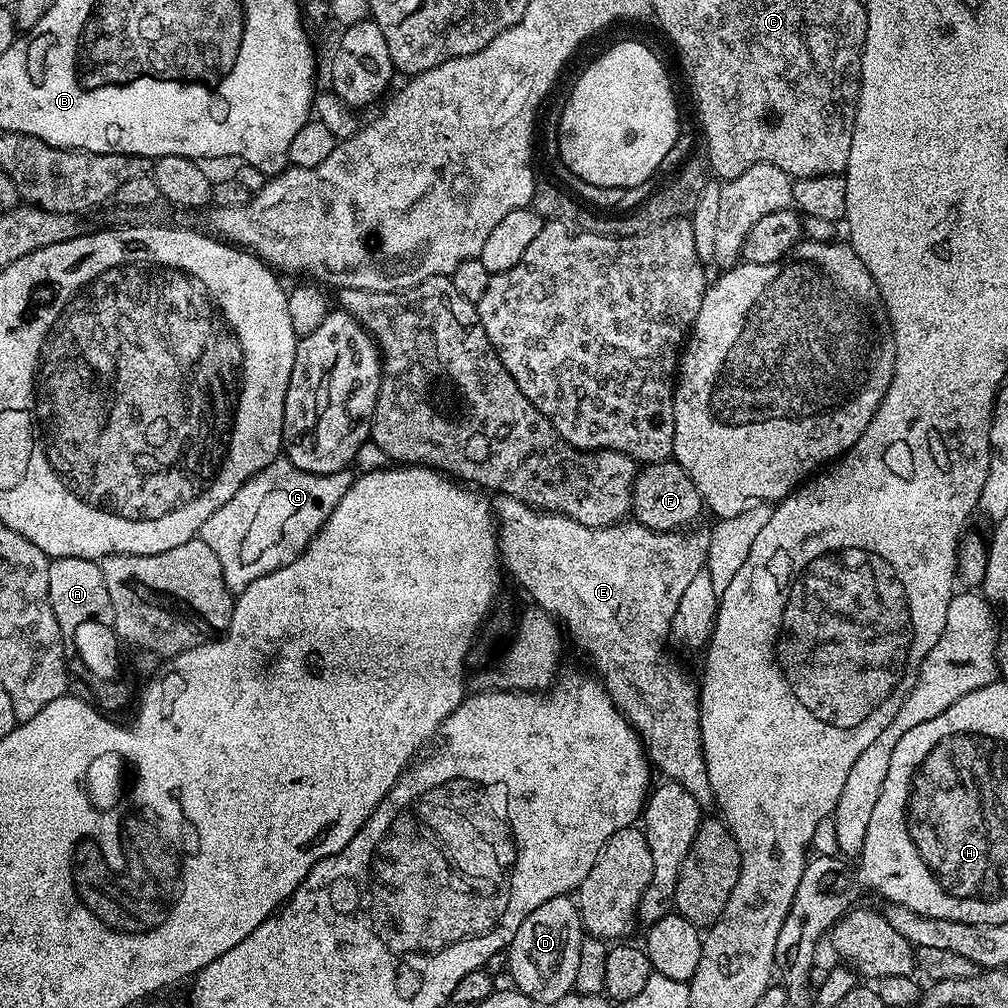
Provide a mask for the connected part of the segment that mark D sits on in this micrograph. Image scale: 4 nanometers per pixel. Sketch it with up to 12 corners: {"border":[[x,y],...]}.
{"border":[[571,895],[542,902],[506,969],[537,1005],[576,987],[586,933]]}

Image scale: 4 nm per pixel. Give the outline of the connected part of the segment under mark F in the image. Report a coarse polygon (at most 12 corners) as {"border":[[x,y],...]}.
{"border":[[675,459],[645,464],[631,515],[655,532],[695,525],[702,501]]}

